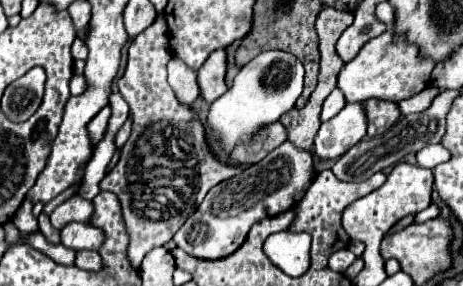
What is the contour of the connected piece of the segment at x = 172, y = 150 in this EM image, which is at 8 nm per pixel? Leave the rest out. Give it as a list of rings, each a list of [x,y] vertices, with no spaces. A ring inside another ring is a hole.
[[[158,16],[154,24],[130,44],[128,66],[118,80],[118,88],[122,98],[130,104],[134,118],[132,134],[122,146],[118,164],[100,182],[100,188],[114,192],[122,204],[126,234],[130,238],[127,258],[136,270],[146,252],[162,246],[174,236],[212,186],[244,170],[222,164],[210,154],[204,140],[204,128],[196,114],[176,100],[166,82],[166,64],[170,58],[166,20]],[[146,156],[152,158],[152,162],[146,164]],[[162,156],[168,156],[168,162],[162,162]]]

